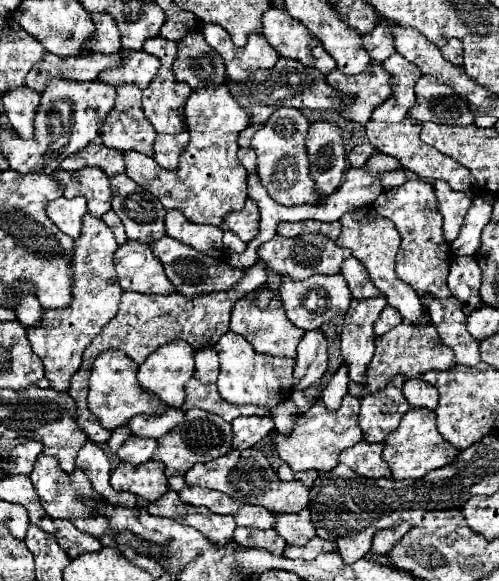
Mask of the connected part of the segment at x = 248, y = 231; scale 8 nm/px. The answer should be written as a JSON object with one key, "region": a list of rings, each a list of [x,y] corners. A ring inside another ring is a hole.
{"region":[[[252,198],[246,200],[246,206],[238,212],[230,212],[224,216],[222,230],[232,230],[242,242],[250,242],[258,234],[258,222],[260,222],[260,212],[256,208],[256,202]]]}

